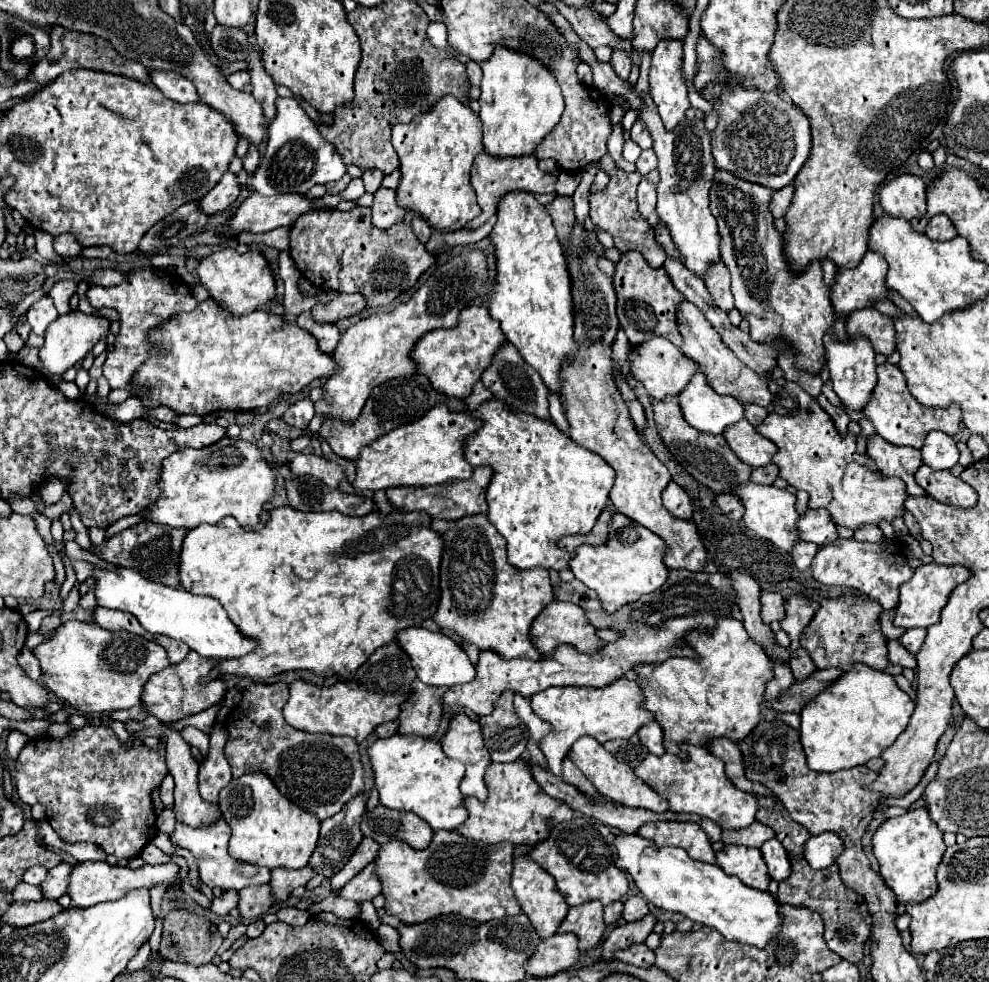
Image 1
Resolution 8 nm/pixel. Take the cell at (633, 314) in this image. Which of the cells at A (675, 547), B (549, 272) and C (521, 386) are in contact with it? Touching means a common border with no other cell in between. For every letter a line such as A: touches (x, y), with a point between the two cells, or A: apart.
A: touches (616, 301)
B: apart
C: apart

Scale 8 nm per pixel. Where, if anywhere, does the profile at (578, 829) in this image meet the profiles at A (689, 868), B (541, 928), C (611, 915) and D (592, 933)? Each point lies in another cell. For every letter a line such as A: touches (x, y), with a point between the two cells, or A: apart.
A: touches (615, 858)
B: touches (551, 876)
C: touches (613, 901)
D: touches (589, 901)

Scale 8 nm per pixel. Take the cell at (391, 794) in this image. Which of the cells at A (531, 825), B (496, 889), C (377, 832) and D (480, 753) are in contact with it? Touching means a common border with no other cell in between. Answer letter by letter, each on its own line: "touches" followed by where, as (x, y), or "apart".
A: touches (466, 811)
B: touches (444, 829)
C: touches (409, 811)
D: touches (460, 761)

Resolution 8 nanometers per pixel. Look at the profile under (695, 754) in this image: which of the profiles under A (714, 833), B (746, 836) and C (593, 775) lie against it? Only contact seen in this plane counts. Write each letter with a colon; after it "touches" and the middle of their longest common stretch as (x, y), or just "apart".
A: touches (712, 821)
B: touches (739, 827)
C: touches (652, 788)

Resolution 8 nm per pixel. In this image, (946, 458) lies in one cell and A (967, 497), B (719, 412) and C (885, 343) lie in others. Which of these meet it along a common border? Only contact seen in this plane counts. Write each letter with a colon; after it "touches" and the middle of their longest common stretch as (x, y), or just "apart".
A: touches (935, 469)
B: apart
C: apart

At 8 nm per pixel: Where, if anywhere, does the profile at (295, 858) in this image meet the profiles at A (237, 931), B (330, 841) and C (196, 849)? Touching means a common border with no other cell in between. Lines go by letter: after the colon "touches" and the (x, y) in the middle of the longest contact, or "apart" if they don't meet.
A: apart
B: touches (316, 842)
C: touches (233, 857)

